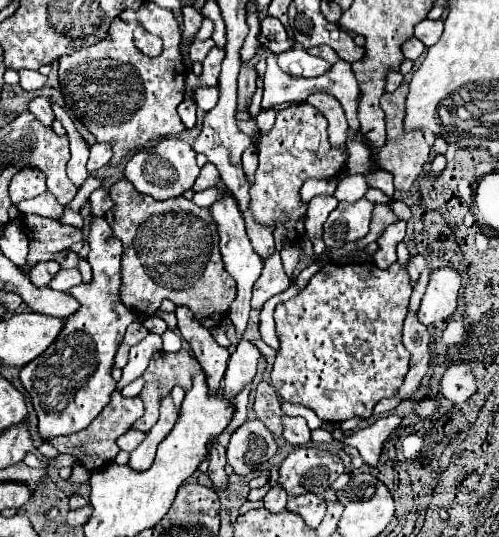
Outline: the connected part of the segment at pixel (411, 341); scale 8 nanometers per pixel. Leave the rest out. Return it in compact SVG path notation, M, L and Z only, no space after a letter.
M408 312L404 320L404 338L402 340L404 340L406 350L412 354L412 358L410 358L410 370L406 374L406 380L396 396L406 398L414 390L418 390L424 374L428 372L428 364L432 356L430 354L430 332L424 324L418 322L416 312Z

